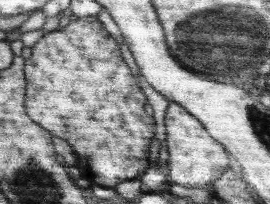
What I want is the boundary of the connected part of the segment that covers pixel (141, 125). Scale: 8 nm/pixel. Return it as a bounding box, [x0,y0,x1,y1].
[26,16,155,188]

